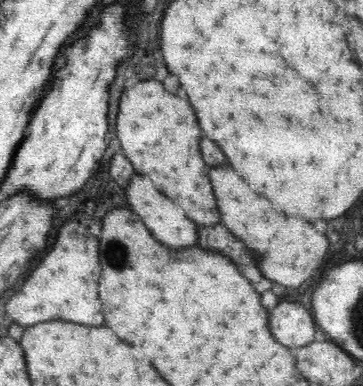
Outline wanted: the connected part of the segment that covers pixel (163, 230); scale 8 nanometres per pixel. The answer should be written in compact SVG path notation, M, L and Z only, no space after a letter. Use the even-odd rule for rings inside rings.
M134 175L129 179L126 186L126 197L128 198L130 208L134 210L142 221L146 223L146 227L154 233L154 237L158 237L158 241L180 249L180 247L188 247L196 243L196 225L184 215L184 211L180 209L169 197L166 197L148 177L142 175Z

